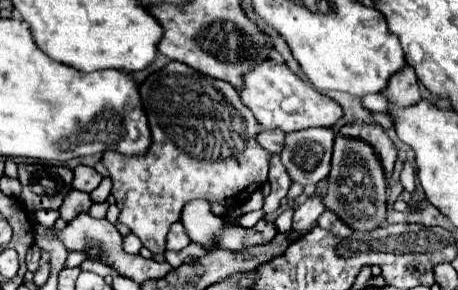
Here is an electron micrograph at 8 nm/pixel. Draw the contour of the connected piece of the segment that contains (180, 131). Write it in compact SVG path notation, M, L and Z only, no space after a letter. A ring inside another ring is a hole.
M170 62L160 72L148 76L148 80L140 86L142 104L152 130L152 146L146 156L122 156L114 150L106 150L100 162L108 168L110 178L114 182L112 194L116 198L116 206L120 208L120 222L136 234L144 248L152 254L164 254L166 234L174 222L180 220L182 208L186 202L202 198L208 202L226 202L228 198L240 200L244 194L252 194L268 180L270 158L264 148L260 148L256 136L262 132L258 120L252 112L242 104L238 90L222 80L214 80L204 76L186 64Z

